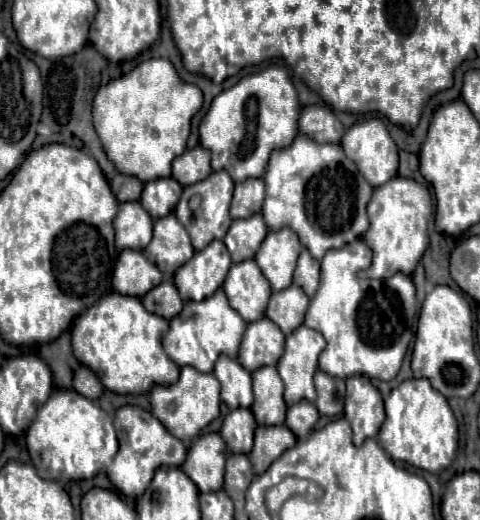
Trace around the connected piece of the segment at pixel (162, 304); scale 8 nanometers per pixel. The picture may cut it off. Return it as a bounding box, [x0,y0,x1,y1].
[141,280,183,320]

